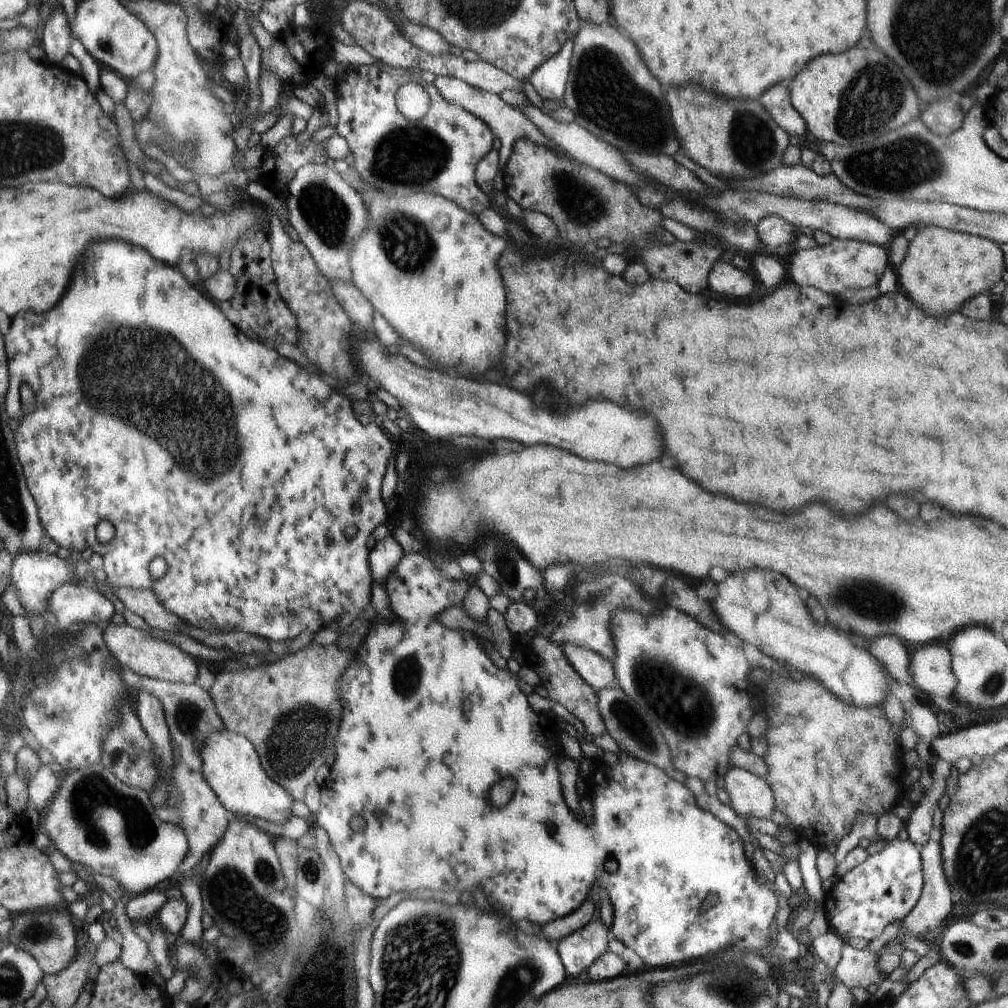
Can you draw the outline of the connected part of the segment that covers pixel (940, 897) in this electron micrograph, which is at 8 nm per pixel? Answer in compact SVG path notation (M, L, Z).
M936 835L930 838L924 846L919 848L919 851L925 880L921 897L918 899L916 906L909 912L909 915L901 922L898 934L894 938L891 938L882 952L878 954L886 951L899 955L903 951L900 936L902 936L902 938L904 938L904 936L915 936L916 938L922 939L928 932L936 930L936 928L950 916L950 912L952 912L952 892L946 880L944 869L942 868L941 846L938 836Z

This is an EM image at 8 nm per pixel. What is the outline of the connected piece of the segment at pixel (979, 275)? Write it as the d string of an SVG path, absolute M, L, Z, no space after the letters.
M934 225L919 226L916 236L909 242L902 264L896 270L898 288L930 316L944 316L950 312L958 312L967 300L978 295L989 295L994 284L1002 280L1002 275L1007 268L1003 252L998 245L999 243L993 240L970 233L951 231Z

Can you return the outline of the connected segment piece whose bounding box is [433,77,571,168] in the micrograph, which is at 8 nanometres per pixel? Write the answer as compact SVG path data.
M436 77L433 81L433 85L438 91L438 94L440 94L446 102L454 103L458 108L467 110L470 114L473 114L476 118L485 122L486 126L490 127L495 138L498 138L501 142L501 148L499 149L500 168L503 168L506 164L515 142L524 139L554 151L559 157L564 157L565 159L571 158L566 151L563 151L556 143L546 138L546 135L542 134L542 131L538 130L538 127L536 127L519 108L504 102L504 100L500 98L500 95L495 95L494 93L470 86L463 80L452 77Z

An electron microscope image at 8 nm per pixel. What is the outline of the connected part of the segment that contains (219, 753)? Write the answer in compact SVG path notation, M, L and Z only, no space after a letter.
M228 729L212 731L202 741L201 759L208 786L230 815L250 815L276 824L291 816L293 798L264 772L254 746L243 734Z

